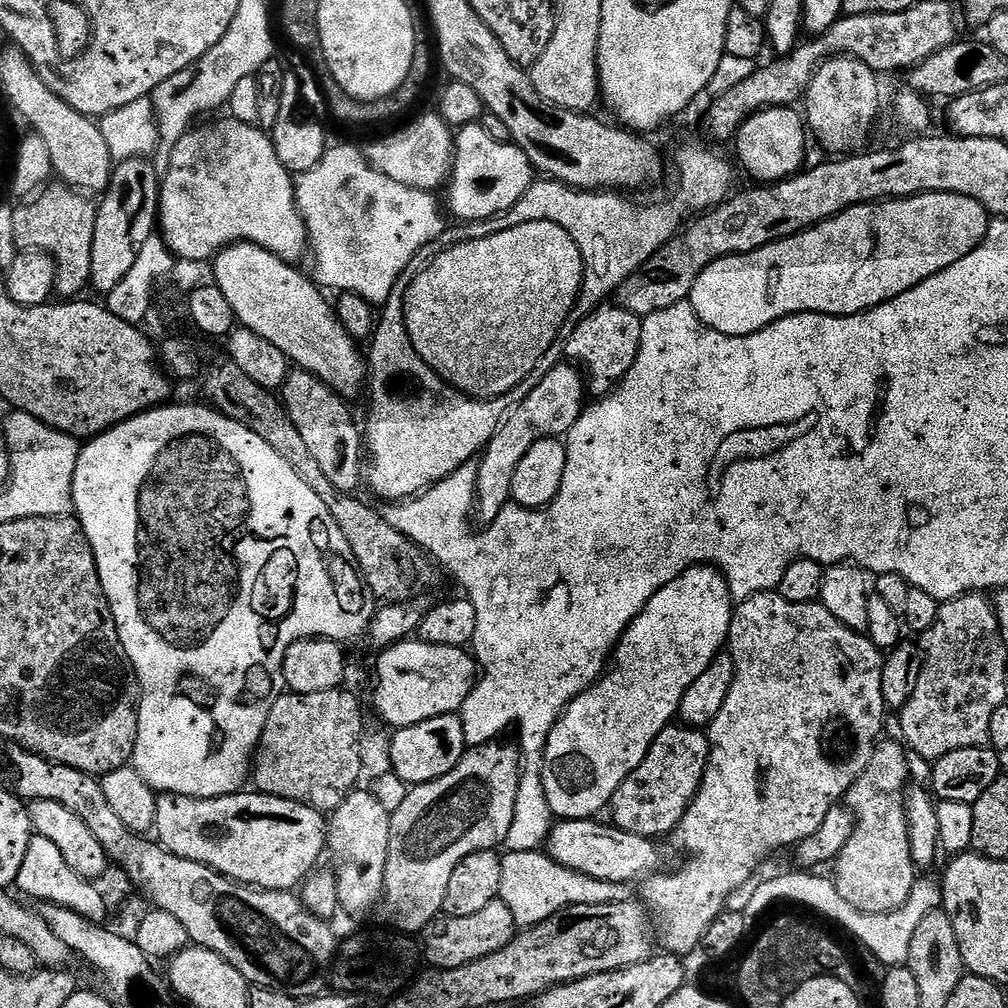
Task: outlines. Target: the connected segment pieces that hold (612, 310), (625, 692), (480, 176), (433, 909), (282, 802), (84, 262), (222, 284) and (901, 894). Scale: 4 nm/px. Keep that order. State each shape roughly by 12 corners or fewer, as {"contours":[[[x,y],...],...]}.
{"contours":[[[615,302],[582,318],[564,354],[593,397],[634,366],[641,317]],[[711,564],[662,586],[550,730],[553,817],[612,803],[728,642]],[[468,124],[455,133],[446,208],[460,222],[509,212],[530,158]],[[515,743],[469,747],[394,808],[382,909],[423,933],[462,858],[499,849]],[[241,790],[157,795],[166,850],[240,884],[303,885],[326,820]],[[56,182],[14,212],[18,248],[56,261],[55,295],[92,283],[97,205]],[[247,242],[214,283],[243,327],[353,398],[357,341],[299,267]],[[884,738],[848,791],[838,894],[885,916],[910,898],[909,753]]]}

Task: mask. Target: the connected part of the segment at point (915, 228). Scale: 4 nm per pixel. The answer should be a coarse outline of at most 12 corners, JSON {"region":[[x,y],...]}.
{"region":[[962,194],[855,204],[715,260],[703,324],[754,334],[867,312],[954,266],[990,213]]}

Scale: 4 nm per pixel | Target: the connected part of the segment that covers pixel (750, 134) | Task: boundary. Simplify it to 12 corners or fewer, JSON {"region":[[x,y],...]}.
{"region":[[763,108],[736,132],[741,166],[764,186],[805,167],[805,117]]}

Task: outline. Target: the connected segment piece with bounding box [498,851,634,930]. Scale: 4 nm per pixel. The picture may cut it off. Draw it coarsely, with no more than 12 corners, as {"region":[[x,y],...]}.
{"region":[[543,851],[508,852],[498,899],[527,930],[570,906],[631,901],[628,884]]}

